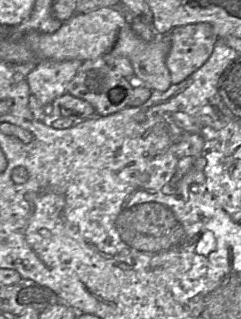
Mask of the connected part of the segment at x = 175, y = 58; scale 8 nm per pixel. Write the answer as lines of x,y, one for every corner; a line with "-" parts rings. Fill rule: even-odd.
207,23
178,26
167,35
170,49
166,66
173,85
185,80
207,61
218,39

